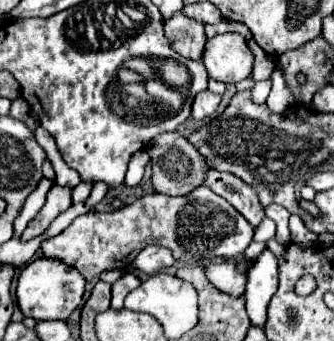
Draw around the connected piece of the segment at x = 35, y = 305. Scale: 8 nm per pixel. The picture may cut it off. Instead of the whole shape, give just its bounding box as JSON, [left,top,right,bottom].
[16,257,86,321]

